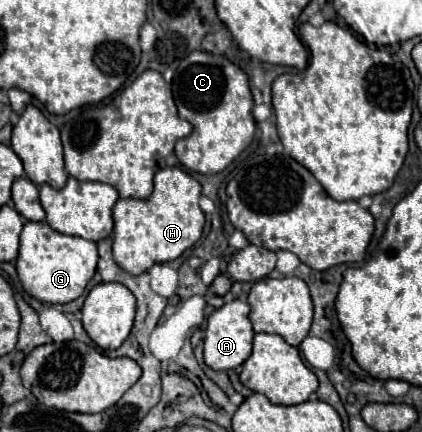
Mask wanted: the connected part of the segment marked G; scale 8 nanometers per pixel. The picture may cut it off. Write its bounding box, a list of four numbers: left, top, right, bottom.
[17,221,97,303]

